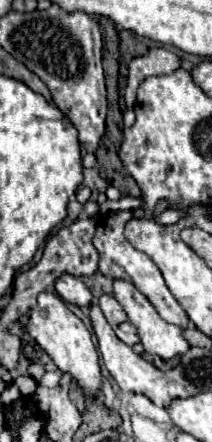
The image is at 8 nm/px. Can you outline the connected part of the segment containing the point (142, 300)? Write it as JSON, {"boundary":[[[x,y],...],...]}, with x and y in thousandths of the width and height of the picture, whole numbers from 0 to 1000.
{"boundary":[[[547,631],[538,636],[538,672],[585,695],[594,713],[604,713],[604,726],[651,744],[651,758],[660,758],[660,771],[670,771],[689,799],[726,799],[726,803],[764,808],[774,817],[792,817],[811,808],[868,803],[896,790],[896,776],[858,762],[858,744],[840,735],[802,735],[774,722],[755,722],[755,713],[717,695],[717,686],[623,640]]]}

